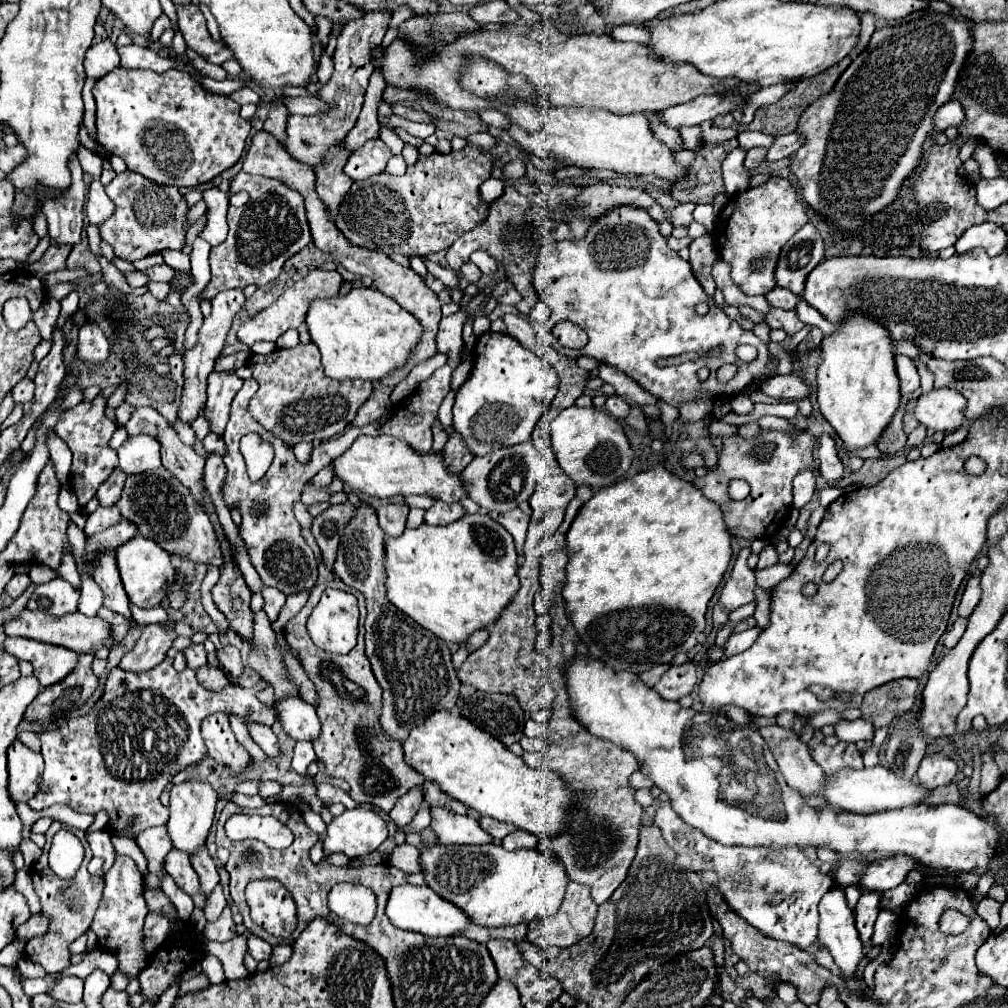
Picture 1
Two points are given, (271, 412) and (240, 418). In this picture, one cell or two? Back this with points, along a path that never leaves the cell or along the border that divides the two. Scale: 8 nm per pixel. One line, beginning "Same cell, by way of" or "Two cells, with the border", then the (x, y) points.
Two cells, with the border (253, 377), (258, 382), (258, 390), (253, 398), (251, 398), (248, 411), (265, 430), (271, 431), (279, 438), (282, 438), (289, 446), (293, 447)

